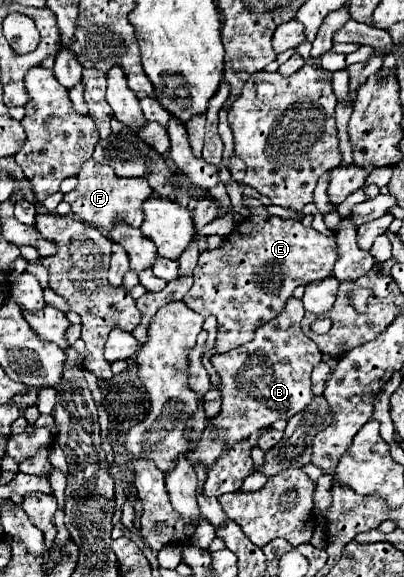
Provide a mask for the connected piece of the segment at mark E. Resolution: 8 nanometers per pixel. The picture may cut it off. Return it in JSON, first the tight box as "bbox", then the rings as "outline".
{"bbox":[183,195,337,357],"outline":[[[247,195],[243,205],[251,215],[235,225],[221,247],[199,255],[193,287],[183,297],[183,303],[195,313],[217,317],[217,347],[211,357],[251,341],[255,329],[281,315],[295,287],[327,279],[337,261],[335,239],[317,233],[313,227],[303,227],[301,221],[269,215],[257,199]]]}

